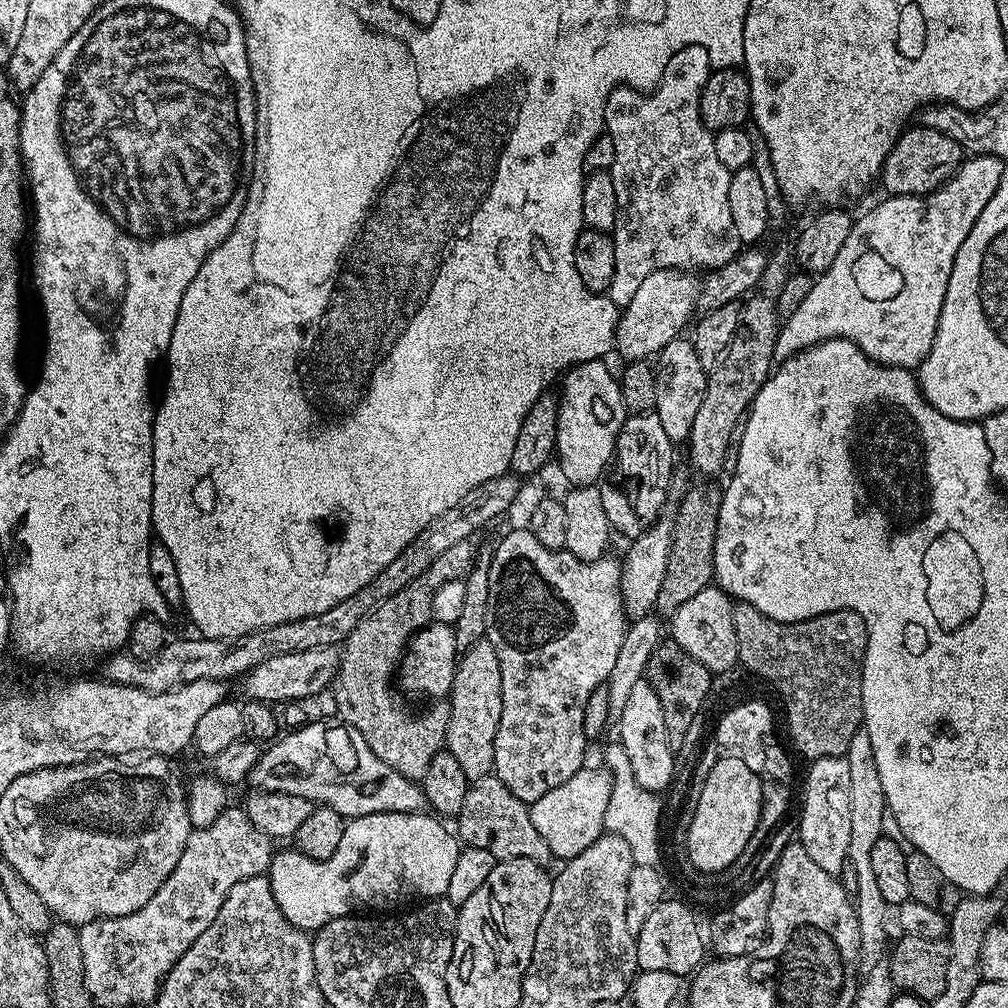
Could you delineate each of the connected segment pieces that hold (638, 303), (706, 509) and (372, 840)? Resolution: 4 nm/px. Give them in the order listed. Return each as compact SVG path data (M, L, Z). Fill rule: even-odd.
M663 268L654 270L642 278L642 286L634 290L634 298L630 298L628 305L621 311L620 321L616 327L615 351L624 355L625 361L629 360L648 360L655 357L666 346L666 342L677 339L684 327L689 327L693 319L692 312L697 311L696 299L700 293L700 280L697 279L691 271L681 270L678 268Z
M716 482L693 483L679 497L680 504L674 511L672 521L672 545L670 558L666 562L666 578L662 578L662 590L658 590L655 611L671 614L682 606L682 602L694 598L698 590L709 587L713 583L716 571L714 570L714 542L716 541L716 527L720 503L724 497L721 485Z
M424 810L353 816L330 858L315 860L295 850L275 853L266 873L274 898L295 928L312 934L334 918L355 913L355 908L392 908L415 896L443 897L462 847L444 824Z

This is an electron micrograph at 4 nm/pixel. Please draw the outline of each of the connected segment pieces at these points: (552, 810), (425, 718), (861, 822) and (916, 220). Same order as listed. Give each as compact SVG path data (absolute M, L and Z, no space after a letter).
M585 766L570 781L556 786L529 807L531 821L554 858L572 859L603 835L611 789L612 776L607 769Z
M472 540L450 546L450 550L441 554L426 574L418 574L410 586L402 586L398 594L386 598L382 606L362 618L362 622L350 630L340 648L340 668L330 685L337 717L358 730L358 734L366 738L366 746L370 746L390 770L398 770L398 774L407 780L423 781L426 770L430 770L430 758L445 747L450 706L447 699L437 699L440 700L437 704L430 705L417 720L412 720L411 714L396 701L392 675L396 672L396 664L398 668L405 655L409 640L432 620L432 603L438 586L442 586L442 582L461 579L471 570L477 559L472 546Z
M861 730L850 738L850 746L846 753L850 762L850 846L847 863L854 866L854 874L858 874L858 890L854 894L856 917L860 927L861 953L876 952L884 942L884 919L889 919L890 906L882 893L878 891L878 881L874 879L874 870L870 867L870 853L874 842L885 835L886 805L882 778L878 778L878 762L874 762L874 746L870 746L868 733Z
M969 155L953 172L950 180L945 180L939 188L934 189L927 196L888 196L881 204L874 205L861 220L859 217L852 225L850 238L846 238L846 242L842 242L842 250L838 254L838 258L834 258L832 265L815 277L810 294L806 294L806 302L802 302L802 306L798 306L798 310L794 310L794 314L787 316L781 323L780 333L776 339L776 360L780 362L789 360L791 356L797 356L802 350L812 348L824 340L849 340L857 344L875 364L889 364L895 368L909 370L919 369L926 354L930 354L930 346L934 346L934 334L938 330L938 318L942 314L942 302L946 298L950 270L954 270L954 258L958 254L958 250L962 250L962 242L966 242L966 234L970 234L970 230L974 230L974 222L978 222L978 214L982 214L986 202L990 202L990 198L994 198L994 194L998 190L998 182L1004 171L1006 171L1005 161L998 159L997 156Z

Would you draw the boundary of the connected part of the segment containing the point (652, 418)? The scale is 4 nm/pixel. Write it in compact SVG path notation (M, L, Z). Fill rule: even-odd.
M655 411L638 412L625 419L606 476L608 484L599 485L606 518L617 533L635 538L660 519L665 511L664 503L670 500L674 467L672 451L672 440L666 438L666 430L662 430L662 422L658 422Z

